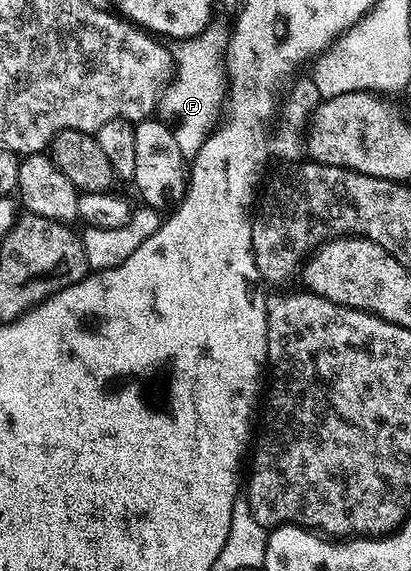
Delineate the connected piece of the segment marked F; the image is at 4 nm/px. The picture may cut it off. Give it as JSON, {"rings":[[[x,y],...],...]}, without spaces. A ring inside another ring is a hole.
{"rings":[[[210,28],[197,37],[182,39],[172,47],[174,79],[162,95],[159,110],[163,112],[162,119],[172,128],[175,144],[187,162],[198,154],[209,134],[216,129],[223,112],[227,98],[226,43],[226,35]]]}

